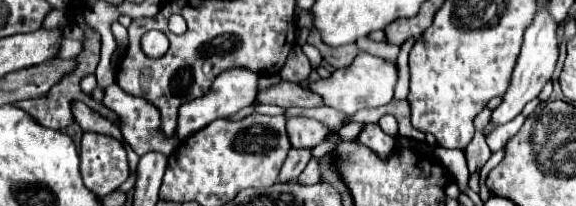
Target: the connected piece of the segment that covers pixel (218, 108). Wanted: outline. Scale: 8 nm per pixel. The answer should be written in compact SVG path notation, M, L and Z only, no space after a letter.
M230 69L224 71L210 87L208 93L204 93L202 97L194 99L194 101L186 101L186 105L180 105L178 109L178 125L176 125L176 135L184 141L186 137L190 137L192 133L196 133L198 129L206 127L208 123L212 123L214 119L222 119L226 115L236 113L238 109L246 107L252 103L252 99L256 97L256 87L258 87L258 77L256 73L248 71L248 69Z

